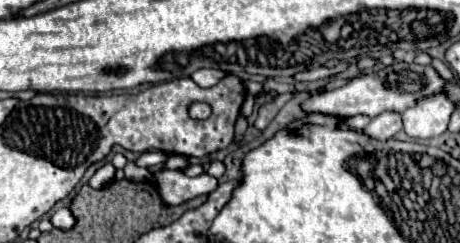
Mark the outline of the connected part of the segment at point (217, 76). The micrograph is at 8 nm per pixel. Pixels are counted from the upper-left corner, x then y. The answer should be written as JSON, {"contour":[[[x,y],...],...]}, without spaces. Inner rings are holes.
{"contour":[[[199,69],[191,75],[191,79],[199,85],[199,87],[213,87],[217,85],[221,79],[225,77],[223,71],[215,71],[215,69]]]}

